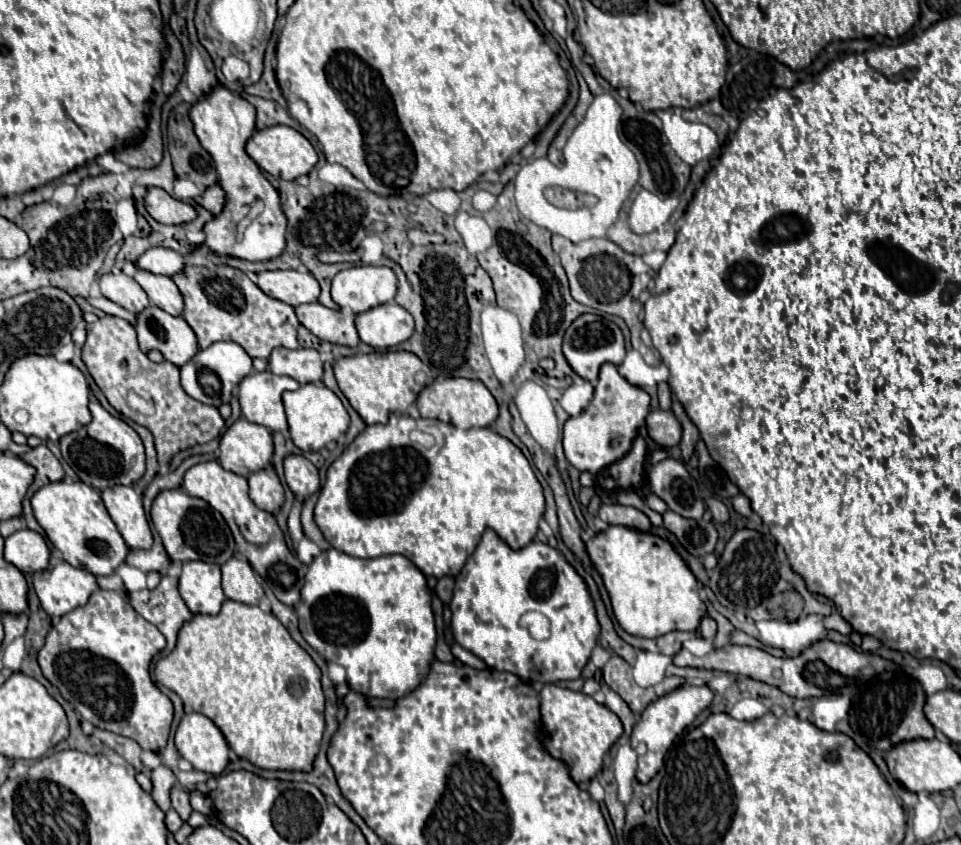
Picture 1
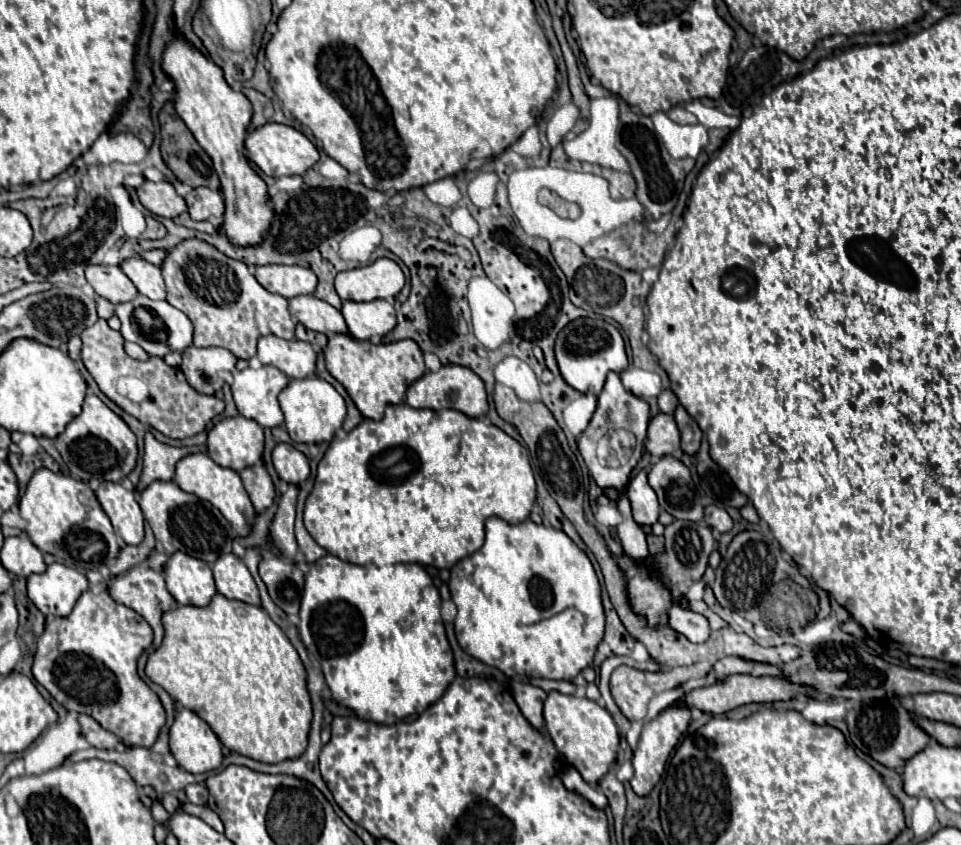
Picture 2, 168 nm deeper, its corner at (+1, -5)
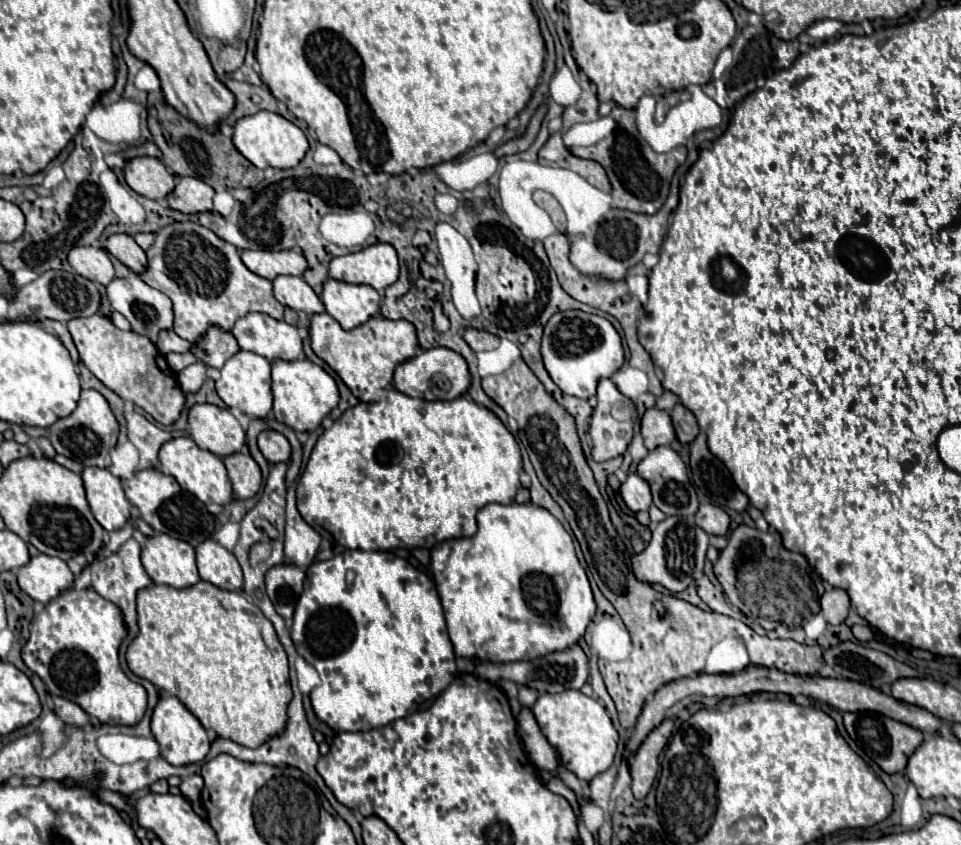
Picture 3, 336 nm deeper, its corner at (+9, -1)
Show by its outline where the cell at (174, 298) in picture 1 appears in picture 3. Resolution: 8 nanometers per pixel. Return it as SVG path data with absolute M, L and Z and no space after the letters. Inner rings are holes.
M113 235L113 237L109 237L107 243L105 243L105 249L115 259L119 259L135 275L141 275L147 269L145 251L129 235Z

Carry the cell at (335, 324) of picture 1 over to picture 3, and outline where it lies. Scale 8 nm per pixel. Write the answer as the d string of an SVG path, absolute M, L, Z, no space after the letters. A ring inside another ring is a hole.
M291 275L277 277L273 281L273 293L281 305L291 307L293 311L303 311L307 315L317 315L325 311L323 301L301 277L291 277Z

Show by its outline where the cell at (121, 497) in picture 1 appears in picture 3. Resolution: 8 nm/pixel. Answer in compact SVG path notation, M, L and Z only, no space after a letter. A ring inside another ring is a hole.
M87 467L83 469L83 483L87 503L107 531L117 531L131 519L131 503L125 497L121 479L113 477L107 469Z

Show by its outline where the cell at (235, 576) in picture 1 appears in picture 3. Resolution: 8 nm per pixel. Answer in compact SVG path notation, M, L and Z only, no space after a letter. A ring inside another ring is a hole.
M213 539L197 545L197 567L203 581L225 591L243 591L243 573L231 551Z

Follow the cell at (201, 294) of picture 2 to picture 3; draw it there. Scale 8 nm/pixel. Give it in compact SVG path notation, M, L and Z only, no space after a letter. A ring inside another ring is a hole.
M185 221L161 229L155 235L155 243L147 249L147 259L149 267L141 279L173 301L173 331L181 339L199 343L209 327L219 327L229 333L233 331L235 321L249 313L265 313L283 321L285 307L273 297L271 281L251 273L231 243L197 223Z

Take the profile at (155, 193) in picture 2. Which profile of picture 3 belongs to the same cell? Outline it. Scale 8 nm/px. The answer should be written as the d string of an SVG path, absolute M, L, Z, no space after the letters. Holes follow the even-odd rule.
M137 157L131 159L125 167L127 185L153 201L165 199L175 189L175 175L153 157Z

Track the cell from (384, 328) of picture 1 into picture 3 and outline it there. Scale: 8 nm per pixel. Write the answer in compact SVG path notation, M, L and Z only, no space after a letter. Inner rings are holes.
M327 279L321 295L327 313L343 327L355 329L379 313L381 297L369 285L349 285Z

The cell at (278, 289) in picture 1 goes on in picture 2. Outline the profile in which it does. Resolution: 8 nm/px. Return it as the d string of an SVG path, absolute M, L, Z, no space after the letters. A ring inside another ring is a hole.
M257 265L251 267L251 273L267 291L279 293L285 299L311 295L317 287L315 273L301 265Z

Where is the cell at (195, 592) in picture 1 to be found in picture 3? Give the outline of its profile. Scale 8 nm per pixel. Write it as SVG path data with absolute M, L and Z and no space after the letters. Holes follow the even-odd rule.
M165 533L147 539L141 555L143 567L157 585L187 589L201 581L195 561L195 549Z

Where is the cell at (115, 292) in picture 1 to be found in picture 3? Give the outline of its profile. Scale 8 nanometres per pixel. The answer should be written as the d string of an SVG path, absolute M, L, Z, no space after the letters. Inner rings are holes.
M75 247L69 251L67 257L69 265L85 279L107 287L111 279L115 279L115 269L105 249L97 247Z

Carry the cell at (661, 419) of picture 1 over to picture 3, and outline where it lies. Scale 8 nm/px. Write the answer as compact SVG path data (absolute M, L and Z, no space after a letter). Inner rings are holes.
M657 407L647 409L641 419L641 435L649 451L653 451L659 445L671 445L671 441L675 439L675 429L671 425L669 413Z

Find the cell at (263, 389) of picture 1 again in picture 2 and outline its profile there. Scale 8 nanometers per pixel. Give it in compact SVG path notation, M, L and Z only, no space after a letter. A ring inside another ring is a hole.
M247 367L233 373L233 401L243 417L257 421L261 427L277 427L283 423L283 411L279 407L277 395L287 383L289 377L277 367Z

